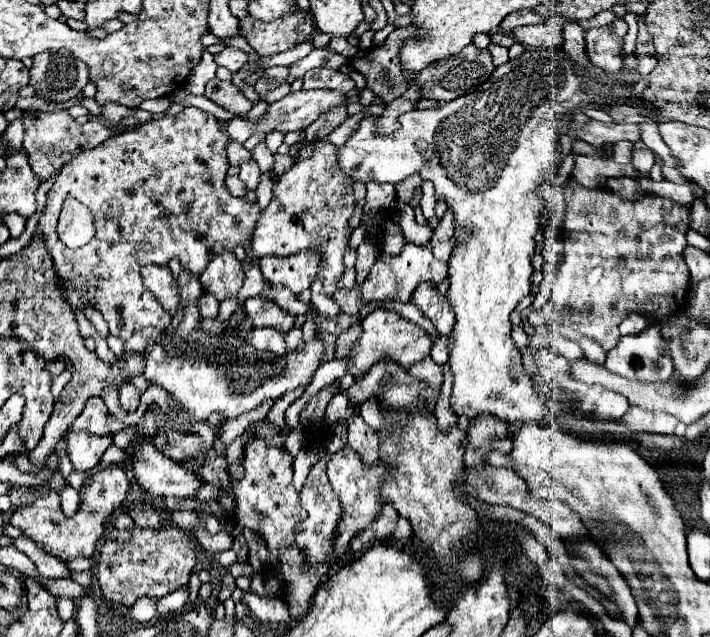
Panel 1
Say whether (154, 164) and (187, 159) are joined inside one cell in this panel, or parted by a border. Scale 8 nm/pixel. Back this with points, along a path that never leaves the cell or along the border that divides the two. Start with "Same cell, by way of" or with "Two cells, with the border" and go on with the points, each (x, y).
Same cell, by way of (166, 160)

